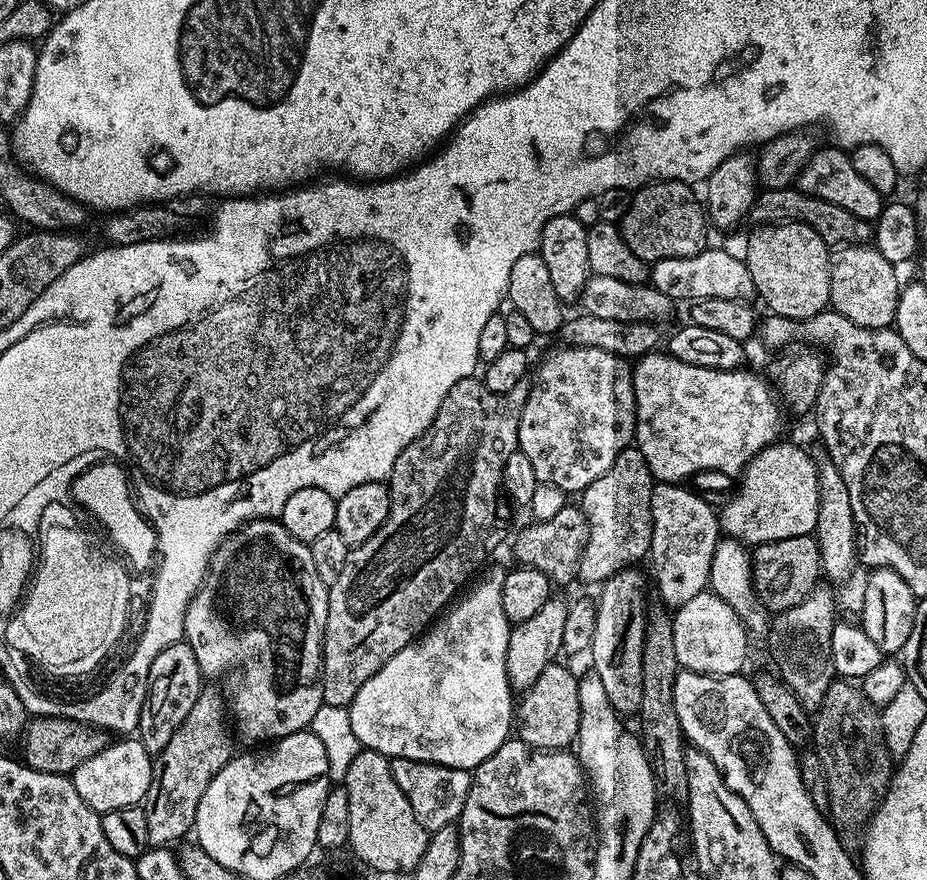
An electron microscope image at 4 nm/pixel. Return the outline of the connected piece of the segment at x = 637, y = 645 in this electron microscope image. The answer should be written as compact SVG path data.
M639 567L623 568L604 581L596 600L598 622L594 622L594 638L590 649L591 671L602 678L610 706L621 714L639 713L642 702L642 642L644 641L644 576Z

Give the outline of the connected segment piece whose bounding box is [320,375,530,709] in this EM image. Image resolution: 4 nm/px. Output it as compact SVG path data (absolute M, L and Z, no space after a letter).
M475 375L467 376L464 380L456 383L446 394L442 406L438 406L438 414L434 414L432 425L417 440L410 442L410 446L406 446L402 450L402 454L398 454L398 462L394 462L390 477L392 501L390 502L390 514L386 514L386 522L382 522L382 526L378 526L378 530L374 530L374 534L370 534L370 538L366 538L366 542L355 545L349 551L346 566L342 566L342 574L338 574L338 582L331 584L328 589L328 617L324 627L324 654L320 677L320 689L324 695L325 704L347 709L352 699L358 694L358 690L362 690L365 682L374 678L374 674L378 674L378 670L382 670L382 666L386 666L386 662L390 662L390 658L394 658L394 654L398 654L398 650L402 650L417 639L445 611L449 601L481 571L480 563L488 556L488 539L491 538L492 527L496 524L496 488L498 492L504 478L504 467L508 456L518 450L518 422L520 421L520 411L528 397L529 387L529 381L525 379L518 382L518 386L514 386L514 390L510 390L506 394L498 394L487 388L483 379L477 378Z

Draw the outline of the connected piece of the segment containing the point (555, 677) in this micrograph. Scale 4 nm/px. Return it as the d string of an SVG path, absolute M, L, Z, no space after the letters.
M560 662L546 666L546 670L538 674L538 682L534 682L534 686L530 686L519 697L514 708L514 728L519 739L529 744L531 748L567 749L575 741L580 729L577 673L563 668Z

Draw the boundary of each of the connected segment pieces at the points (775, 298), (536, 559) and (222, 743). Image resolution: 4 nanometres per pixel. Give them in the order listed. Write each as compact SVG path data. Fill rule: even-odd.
M769 222L753 227L753 232L748 236L748 253L743 253L742 259L748 265L752 285L756 287L756 296L764 299L764 304L768 307L767 311L774 316L790 318L791 320L809 320L814 318L819 312L825 311L829 307L828 299L830 298L830 274L832 273L832 262L830 259L829 245L822 242L822 238L810 226L798 224L795 222Z
M565 506L552 518L531 522L516 536L512 552L516 555L515 563L525 568L542 570L553 585L568 584L577 579L580 571L580 555L584 543L588 540L588 523L579 507Z
M205 687L198 702L194 702L194 710L186 714L186 722L178 726L174 738L170 738L170 742L166 742L166 746L158 754L164 768L162 788L158 804L150 804L150 810L144 810L146 826L150 826L150 845L172 846L175 845L175 840L183 841L183 836L193 831L198 802L202 802L206 786L210 786L210 782L234 755L232 740L234 741L234 736L226 715L226 700L224 704L223 698L214 689Z

